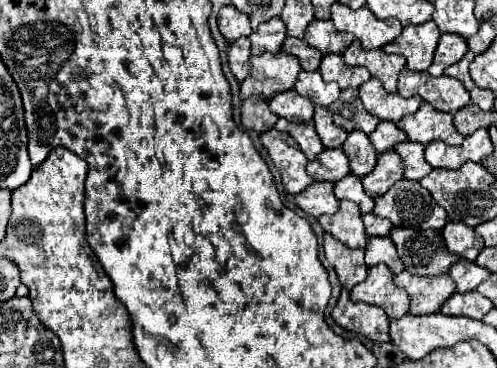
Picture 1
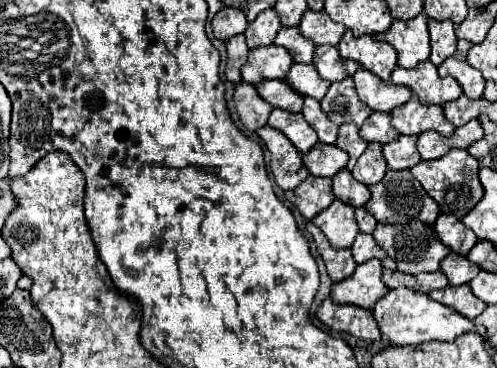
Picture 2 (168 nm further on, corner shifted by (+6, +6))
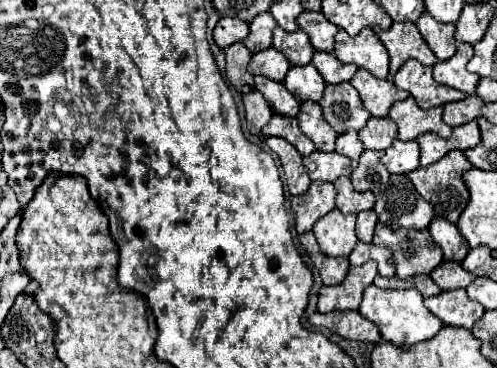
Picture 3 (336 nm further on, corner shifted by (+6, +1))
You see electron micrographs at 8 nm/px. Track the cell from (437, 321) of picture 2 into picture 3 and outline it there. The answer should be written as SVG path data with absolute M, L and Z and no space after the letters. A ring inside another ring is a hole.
M371 284L363 292L363 302L359 306L359 314L363 318L371 320L379 328L383 340L393 342L395 346L409 346L409 344L429 340L443 326L435 314L425 310L421 294L417 294L417 290L413 290L413 288L409 288L409 290L381 290Z

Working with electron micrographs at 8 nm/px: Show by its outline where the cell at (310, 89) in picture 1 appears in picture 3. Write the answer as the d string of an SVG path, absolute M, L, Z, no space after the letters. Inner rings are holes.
M313 64L291 66L283 84L301 102L305 100L319 102L323 96L323 88L325 88L325 80L321 78L321 74L315 70Z

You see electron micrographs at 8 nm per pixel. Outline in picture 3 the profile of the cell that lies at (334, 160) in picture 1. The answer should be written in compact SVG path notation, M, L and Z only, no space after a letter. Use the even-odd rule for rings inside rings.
M315 150L305 158L305 168L311 180L335 182L339 176L351 176L351 162L343 154L337 152L319 152Z

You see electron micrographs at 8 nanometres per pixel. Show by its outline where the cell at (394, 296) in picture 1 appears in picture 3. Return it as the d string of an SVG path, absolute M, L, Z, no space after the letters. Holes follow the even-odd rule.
M373 260L365 262L363 266L351 266L345 280L333 288L323 286L319 290L317 310L319 312L333 312L333 310L357 310L363 298L365 286L373 282L377 276L377 264Z

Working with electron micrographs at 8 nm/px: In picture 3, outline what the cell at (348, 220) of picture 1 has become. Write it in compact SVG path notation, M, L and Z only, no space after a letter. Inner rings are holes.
M333 210L323 216L315 226L313 234L317 244L325 256L333 258L347 258L357 244L355 236L355 216L343 214L341 210Z

